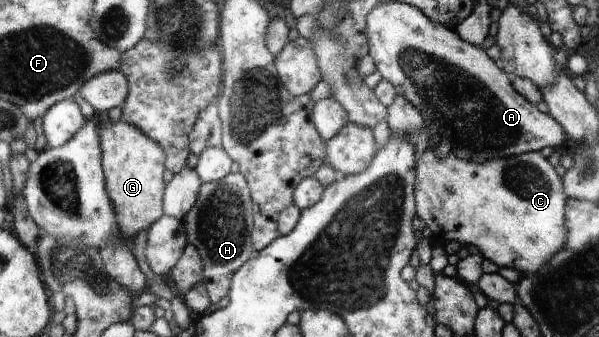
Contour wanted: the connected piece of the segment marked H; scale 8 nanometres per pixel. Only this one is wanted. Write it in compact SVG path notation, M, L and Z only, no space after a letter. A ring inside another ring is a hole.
M229 173L222 180L202 183L198 199L182 220L187 242L194 246L203 260L203 282L211 302L218 302L230 294L231 280L248 260L254 259L257 252L252 249L251 233L253 228L252 202L246 180L239 174Z

